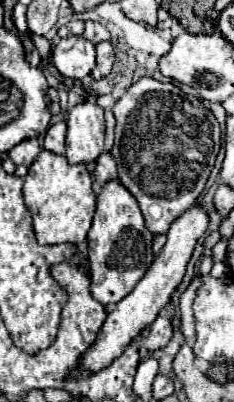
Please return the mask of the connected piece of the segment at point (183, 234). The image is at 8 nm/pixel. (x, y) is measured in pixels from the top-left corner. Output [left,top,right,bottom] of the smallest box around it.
[76,203,210,377]

